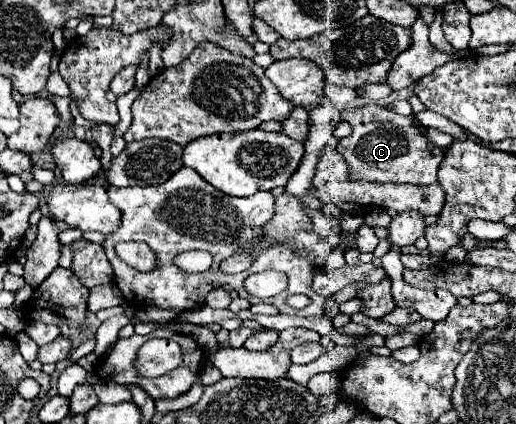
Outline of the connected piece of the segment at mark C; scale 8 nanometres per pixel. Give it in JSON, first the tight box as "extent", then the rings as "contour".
{"extent":[338,102,444,184],"contour":[[[368,102],[358,108],[344,108],[342,120],[352,126],[352,134],[338,140],[338,152],[352,170],[352,178],[394,182],[394,184],[434,184],[444,150],[428,142],[422,124],[410,116],[398,116],[388,108]]]}

